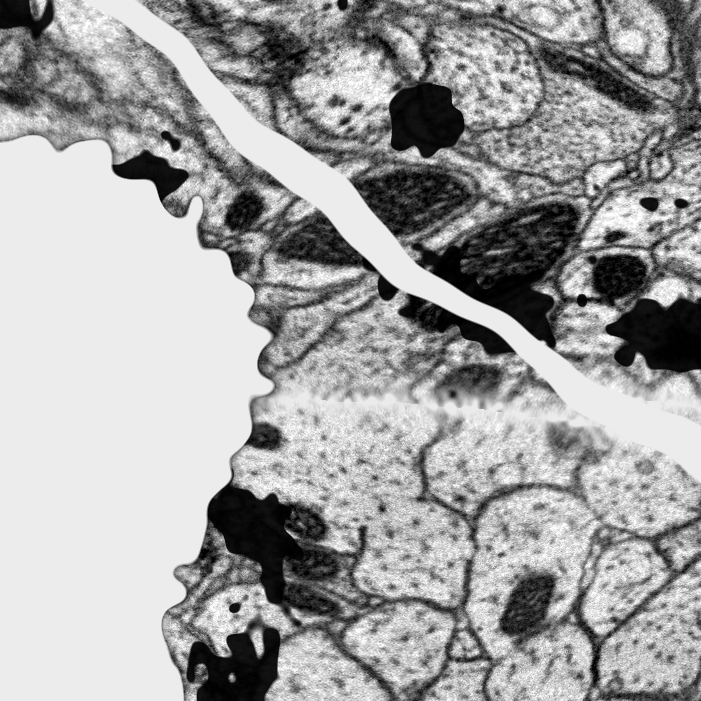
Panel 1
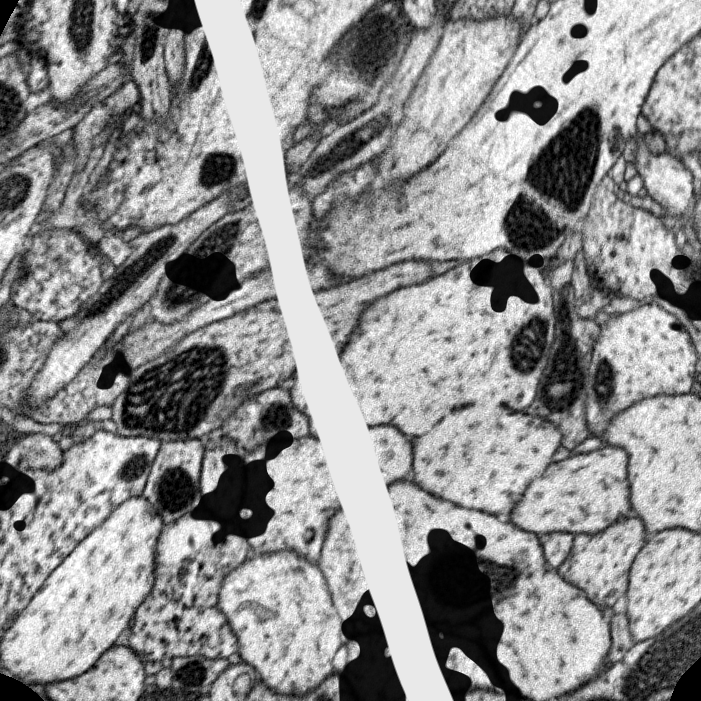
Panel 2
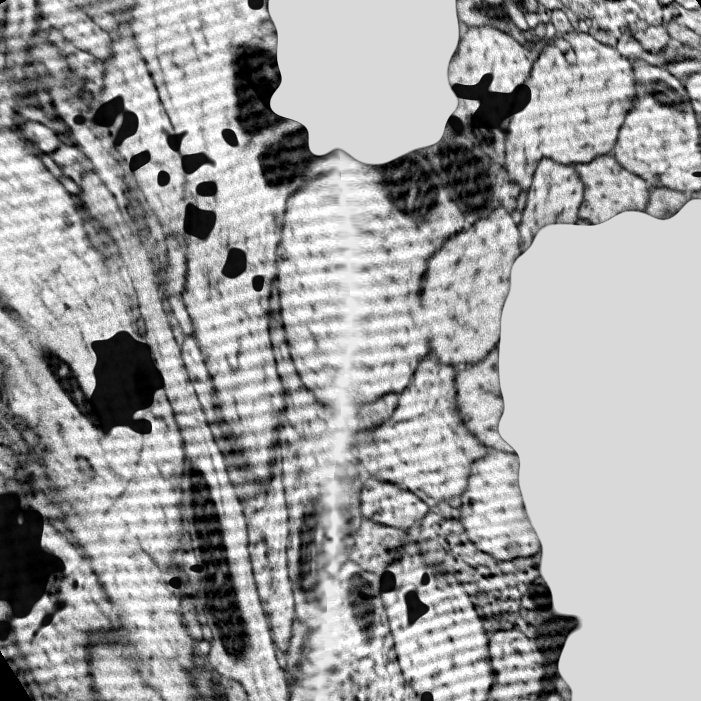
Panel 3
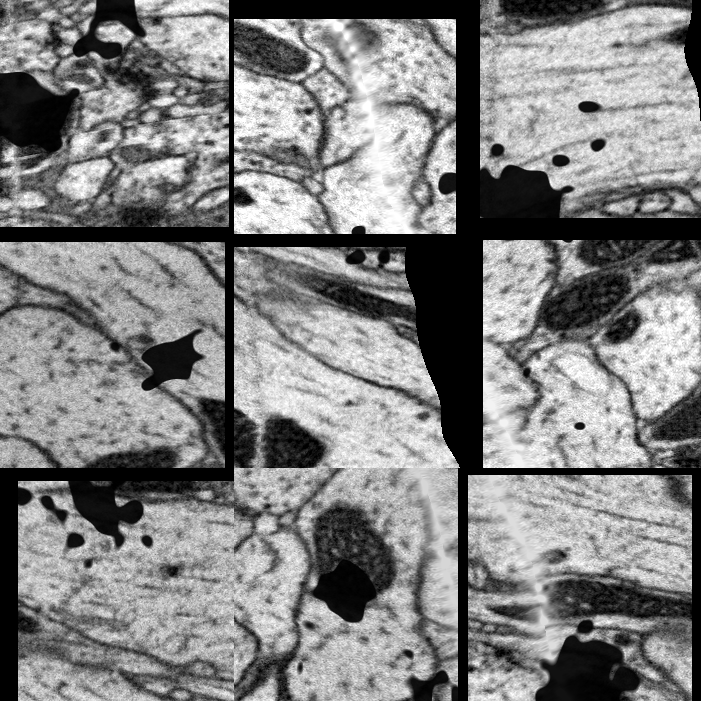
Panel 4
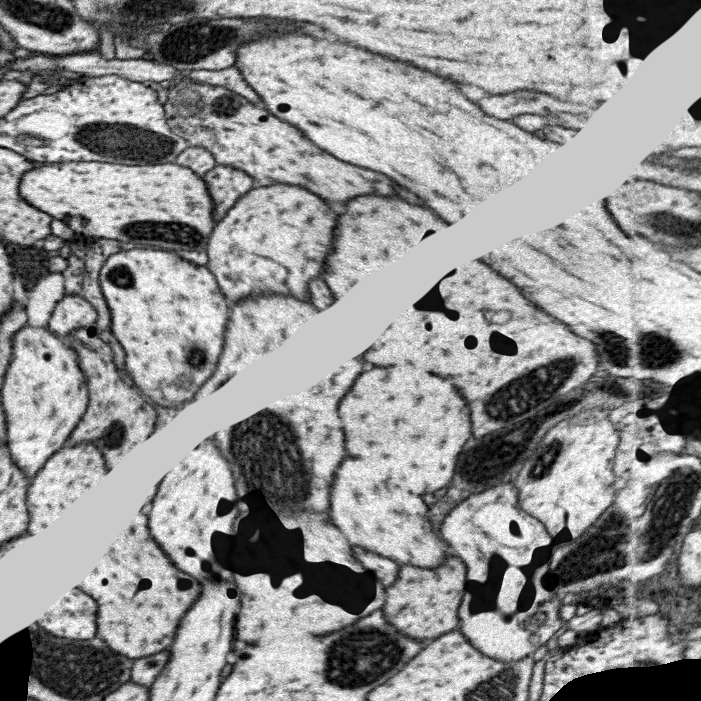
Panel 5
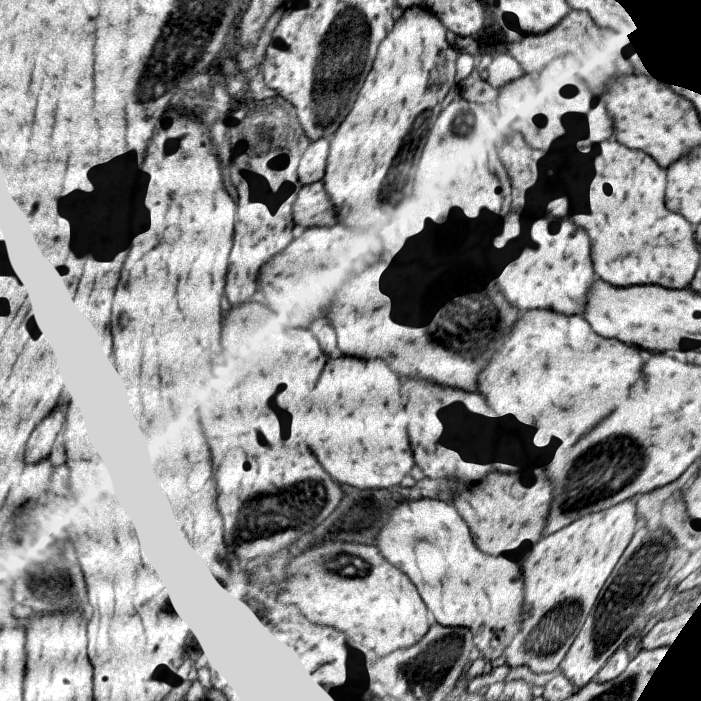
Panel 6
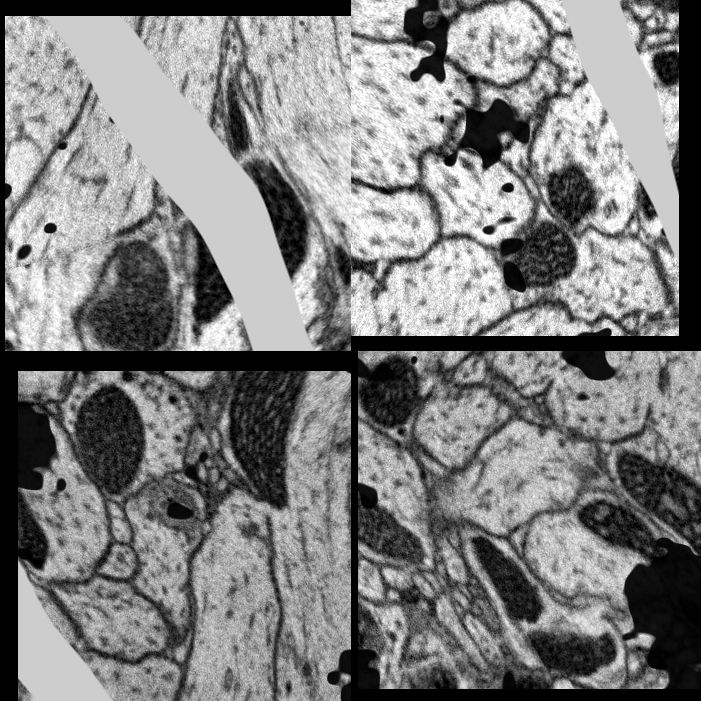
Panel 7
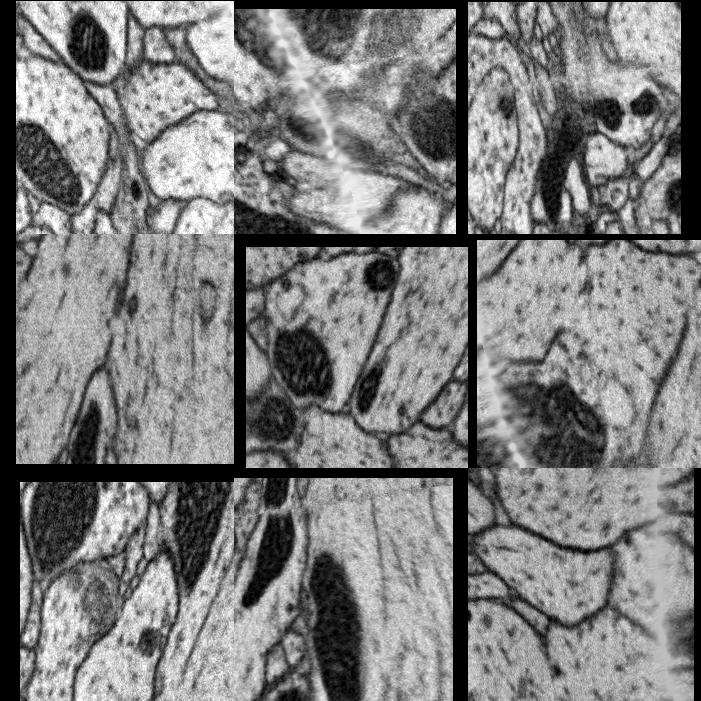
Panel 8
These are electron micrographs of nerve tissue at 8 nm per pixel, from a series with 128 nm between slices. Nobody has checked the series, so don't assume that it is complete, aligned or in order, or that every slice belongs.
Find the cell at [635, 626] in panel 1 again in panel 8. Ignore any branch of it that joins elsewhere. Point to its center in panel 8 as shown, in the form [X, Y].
[618, 472]

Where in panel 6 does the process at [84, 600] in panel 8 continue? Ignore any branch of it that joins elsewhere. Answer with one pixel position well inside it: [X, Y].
[270, 151]

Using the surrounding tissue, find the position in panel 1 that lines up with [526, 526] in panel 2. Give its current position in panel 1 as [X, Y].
[458, 610]

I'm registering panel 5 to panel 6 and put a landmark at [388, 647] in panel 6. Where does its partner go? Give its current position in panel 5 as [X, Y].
[601, 501]

